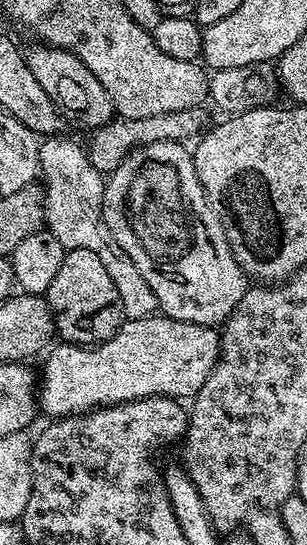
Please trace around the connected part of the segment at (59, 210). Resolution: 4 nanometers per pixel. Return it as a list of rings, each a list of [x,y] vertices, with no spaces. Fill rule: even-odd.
[[[52,135],[40,142],[39,176],[42,181],[44,177],[45,181],[43,190],[47,232],[54,234],[65,250],[89,249],[98,255],[98,259],[102,259],[110,279],[114,279],[114,287],[118,287],[118,299],[122,299],[127,320],[151,317],[158,309],[154,291],[150,291],[150,283],[142,279],[130,255],[118,247],[102,216],[105,178],[88,161],[85,146],[64,136]]]

